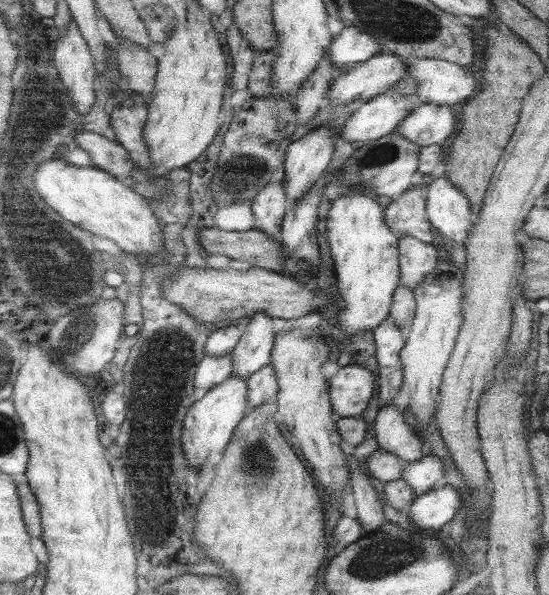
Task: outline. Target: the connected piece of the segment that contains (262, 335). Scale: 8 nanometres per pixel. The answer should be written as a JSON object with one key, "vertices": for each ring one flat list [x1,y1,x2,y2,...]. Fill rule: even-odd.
{"vertices":[[264,313,252,315,239,341,230,351,231,377,247,379,254,371,269,364,275,333,271,331,271,317]]}

